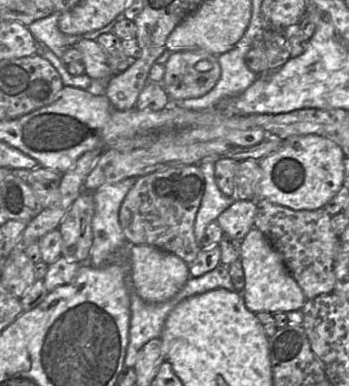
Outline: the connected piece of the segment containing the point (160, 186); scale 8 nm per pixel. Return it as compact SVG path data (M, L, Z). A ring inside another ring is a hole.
M196 164L170 167L137 178L119 209L119 222L127 244L153 246L178 256L187 266L191 265L201 250L194 235L194 224L204 187L204 176Z

